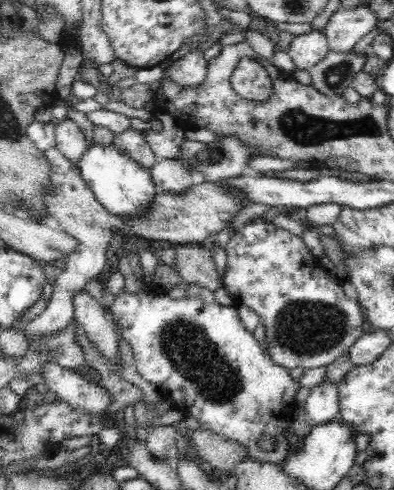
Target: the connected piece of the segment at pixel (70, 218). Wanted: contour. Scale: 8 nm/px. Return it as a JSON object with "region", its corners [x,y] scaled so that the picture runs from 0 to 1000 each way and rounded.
{"region":[[[79,249],[69,257],[71,280],[91,298],[96,308],[117,320],[127,335],[129,371],[137,396],[122,396],[117,422],[127,441],[137,443],[183,486],[193,488],[193,510],[168,527],[168,543],[160,553],[145,555],[142,582],[137,584],[132,608],[109,637],[71,661],[66,688],[79,696],[86,684],[127,684],[155,680],[178,665],[185,653],[183,600],[193,592],[216,590],[218,576],[236,571],[269,543],[269,514],[274,506],[297,496],[299,480],[289,476],[289,459],[279,457],[284,441],[246,412],[246,404],[223,384],[211,367],[201,339],[180,335],[142,300],[140,253]]]}

